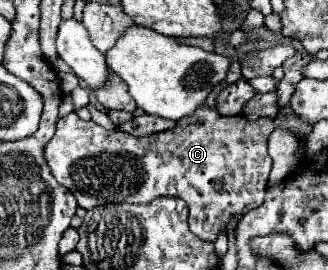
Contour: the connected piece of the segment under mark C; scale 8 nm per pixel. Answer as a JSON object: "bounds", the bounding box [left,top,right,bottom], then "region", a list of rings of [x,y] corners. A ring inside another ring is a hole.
{"bounds":[44,61,274,241],"region":[[[240,61],[230,63],[226,79],[212,89],[206,101],[190,115],[176,123],[174,129],[154,133],[148,137],[134,137],[120,129],[106,131],[94,121],[82,121],[76,113],[60,119],[54,137],[48,141],[44,157],[46,163],[60,185],[70,189],[78,205],[86,211],[106,205],[106,203],[148,203],[156,195],[174,195],[186,201],[190,209],[190,229],[204,241],[216,241],[220,229],[228,225],[234,215],[244,215],[264,203],[264,191],[268,175],[272,169],[272,159],[268,155],[268,137],[274,131],[274,121],[264,117],[260,121],[244,121],[240,115],[222,117],[216,111],[218,93],[230,83],[230,79],[240,79]]]}

